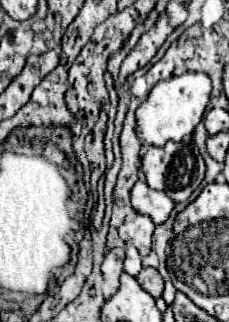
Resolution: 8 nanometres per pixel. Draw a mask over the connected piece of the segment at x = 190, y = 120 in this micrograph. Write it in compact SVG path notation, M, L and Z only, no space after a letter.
M183 73L167 81L159 81L149 97L135 111L137 117L137 137L145 145L163 147L167 141L183 141L185 135L191 135L195 125L203 119L203 111L209 103L211 79L205 73Z

